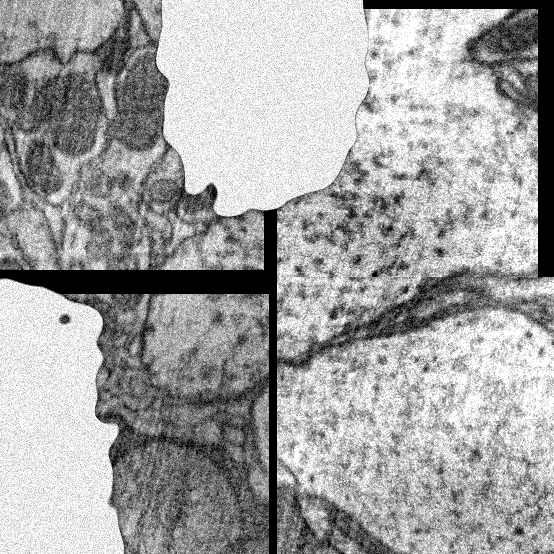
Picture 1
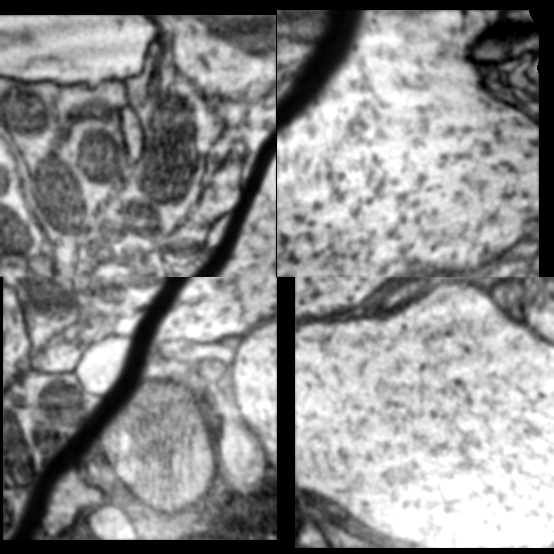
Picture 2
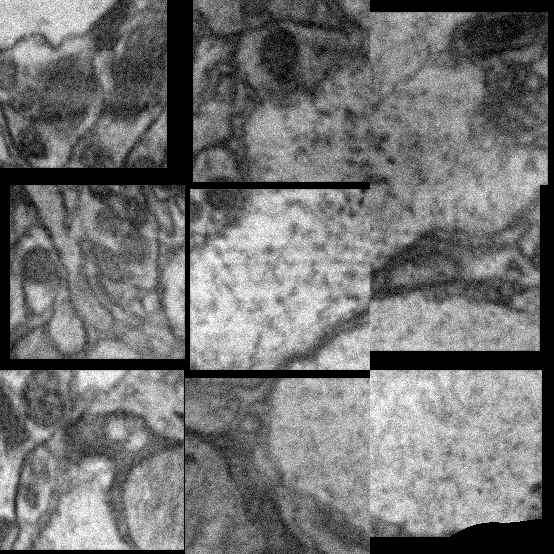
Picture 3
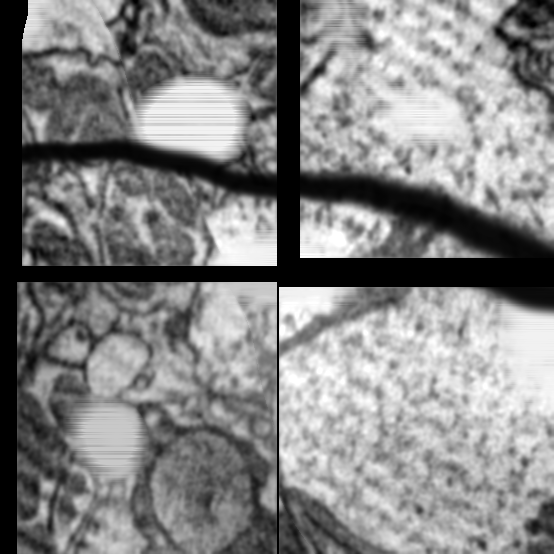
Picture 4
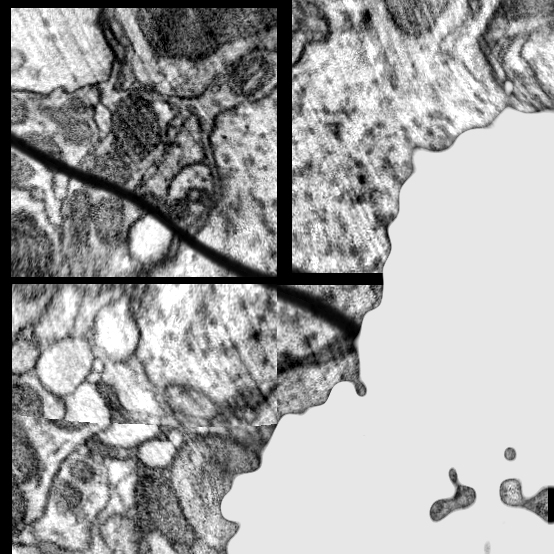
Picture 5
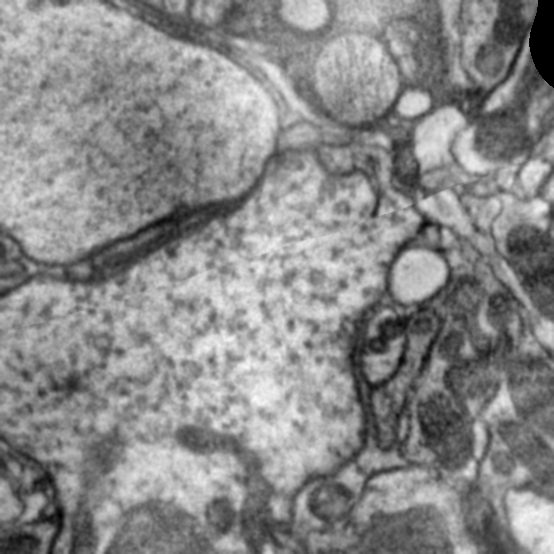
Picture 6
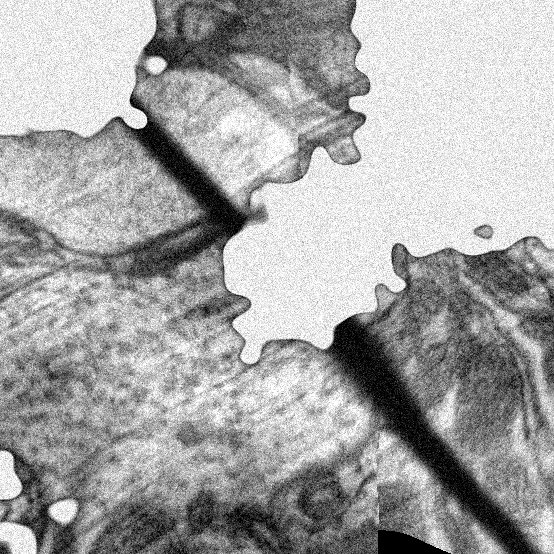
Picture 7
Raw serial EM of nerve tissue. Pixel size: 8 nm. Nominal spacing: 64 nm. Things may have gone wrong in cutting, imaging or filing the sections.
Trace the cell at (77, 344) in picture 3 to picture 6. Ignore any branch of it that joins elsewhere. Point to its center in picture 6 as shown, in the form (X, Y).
(533, 170)

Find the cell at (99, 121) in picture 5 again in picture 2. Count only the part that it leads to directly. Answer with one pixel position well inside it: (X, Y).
(131, 122)

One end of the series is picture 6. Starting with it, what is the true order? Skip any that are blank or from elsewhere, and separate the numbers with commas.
6, 7, 5, 2, 4, 1, 3

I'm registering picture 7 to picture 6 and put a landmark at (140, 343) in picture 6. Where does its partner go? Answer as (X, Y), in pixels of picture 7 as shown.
(147, 339)

